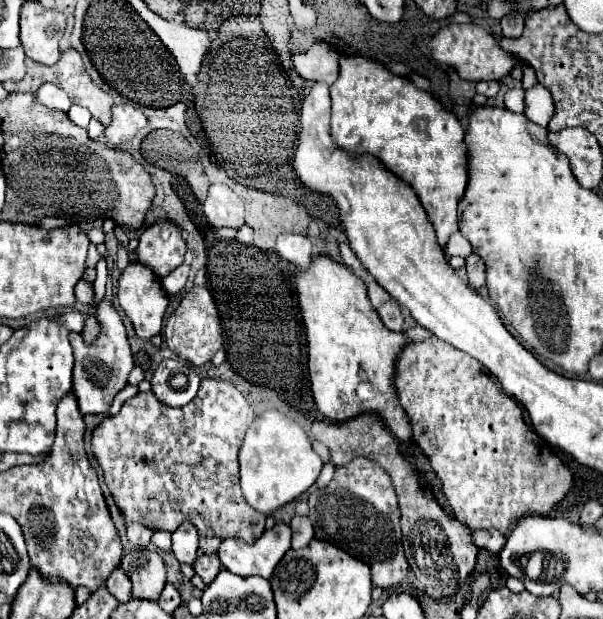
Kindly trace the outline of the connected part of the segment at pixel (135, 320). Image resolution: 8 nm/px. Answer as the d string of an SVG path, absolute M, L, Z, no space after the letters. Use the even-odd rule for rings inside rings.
M133 262L125 268L125 272L119 278L119 292L117 292L117 300L123 308L123 312L127 314L127 318L131 320L135 332L139 338L149 340L155 334L161 332L161 324L163 324L163 314L167 310L169 298L161 288L159 278L151 272L151 268L143 266L141 262Z

